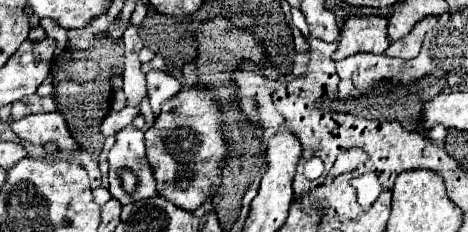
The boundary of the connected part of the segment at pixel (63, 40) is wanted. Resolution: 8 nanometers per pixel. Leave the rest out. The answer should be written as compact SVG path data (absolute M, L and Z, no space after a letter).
M42 18L39 24L44 28L46 35L57 42L57 50L55 51L55 57L57 58L68 43L66 30L51 18Z

